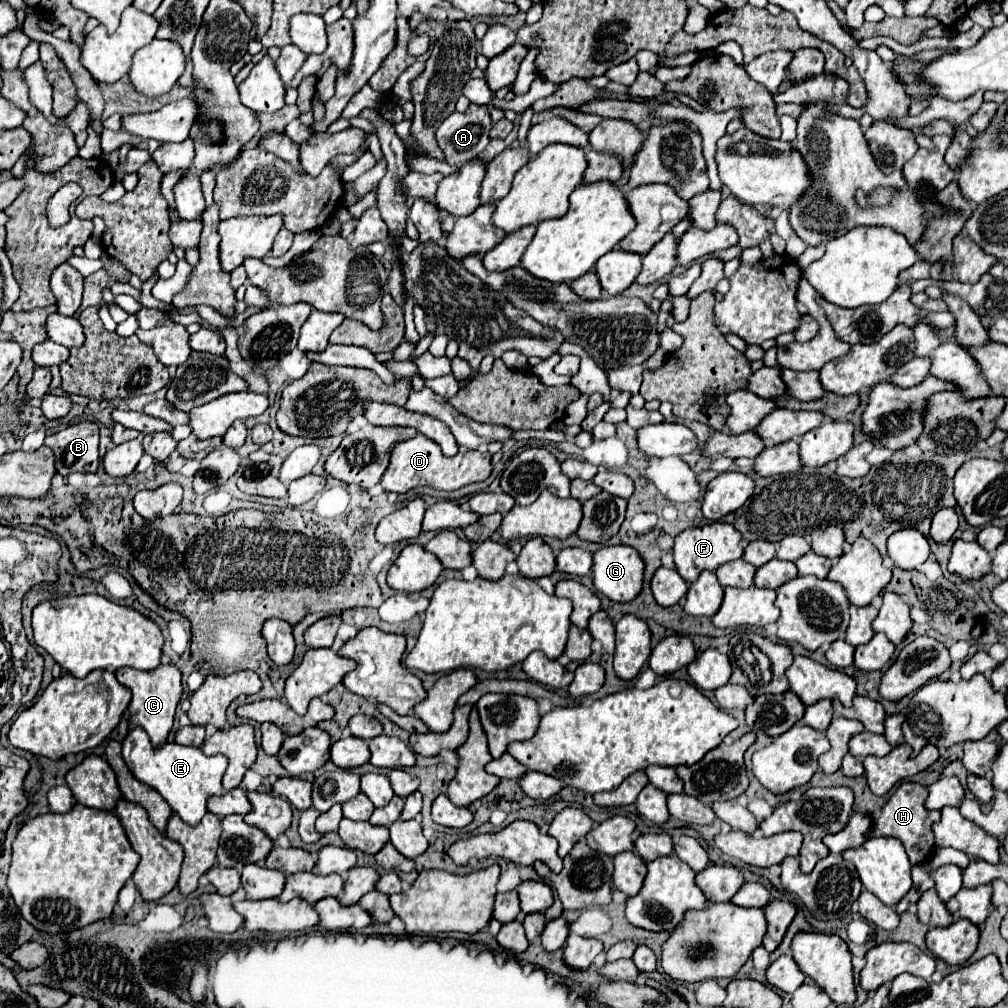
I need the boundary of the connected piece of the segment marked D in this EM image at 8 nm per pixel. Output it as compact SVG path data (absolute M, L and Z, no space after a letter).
M417 435L393 447L391 463L381 479L381 485L385 487L385 491L395 491L395 493L407 493L409 489L419 485L429 485L443 491L455 491L469 483L485 481L491 469L493 469L491 453L487 451L467 451L467 453L457 453L455 457L445 457L437 447L437 443L433 443L431 439L425 439L425 435Z

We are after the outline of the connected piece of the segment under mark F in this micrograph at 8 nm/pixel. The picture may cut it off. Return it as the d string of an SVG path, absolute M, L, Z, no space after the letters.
M715 521L715 523L703 525L703 527L685 529L681 535L675 537L675 547L673 547L675 569L687 583L693 583L703 569L717 571L717 567L721 567L723 563L735 561L741 555L743 555L741 533L731 523L723 523L723 521Z

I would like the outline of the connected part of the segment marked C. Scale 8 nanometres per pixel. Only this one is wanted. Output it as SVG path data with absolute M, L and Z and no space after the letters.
M161 663L159 667L155 667L153 671L137 671L137 669L129 669L129 667L121 667L121 671L117 671L117 681L125 687L131 689L133 699L131 699L131 725L139 725L147 731L147 735L151 737L151 743L155 747L159 747L161 743L167 741L167 733L173 727L173 717L175 717L175 709L177 703L181 699L183 687L181 687L181 671L175 663Z

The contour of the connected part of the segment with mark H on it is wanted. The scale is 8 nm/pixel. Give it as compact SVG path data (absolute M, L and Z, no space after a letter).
M913 781L901 783L897 787L897 791L889 797L889 801L881 807L881 811L877 815L873 815L873 829L869 831L869 837L879 837L879 835L881 837L897 837L905 845L907 855L913 865L927 861L935 847L931 825L941 819L941 813L925 809L925 799L927 799L927 789L923 785L913 783Z

